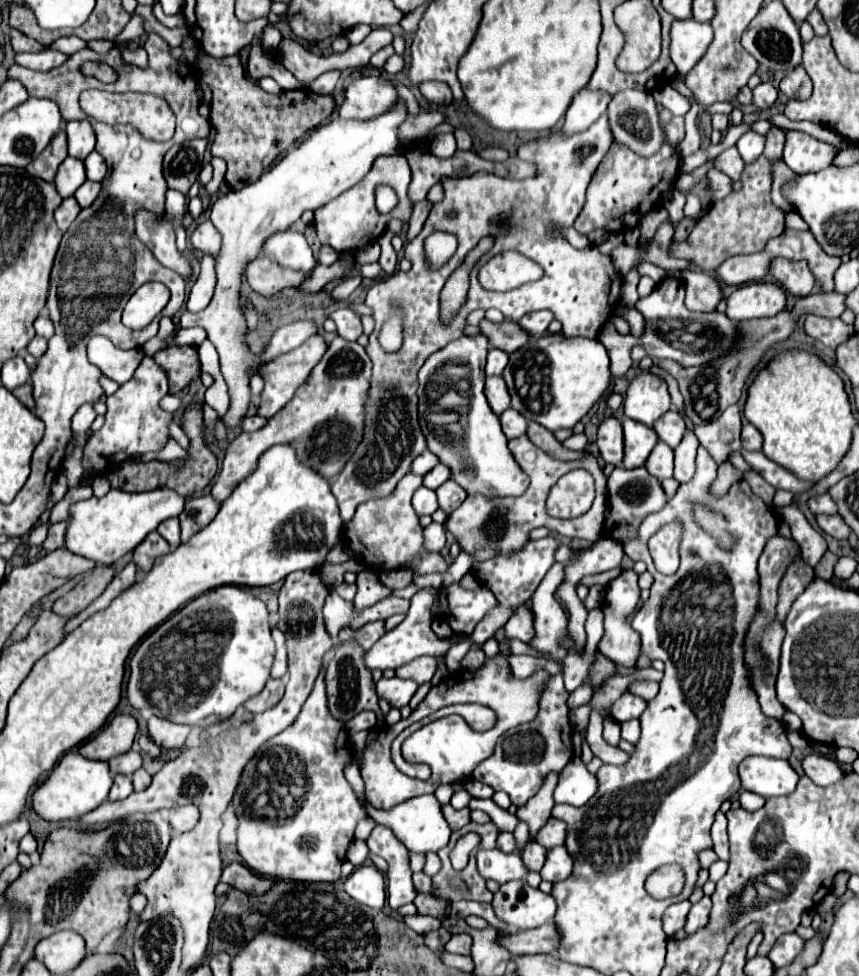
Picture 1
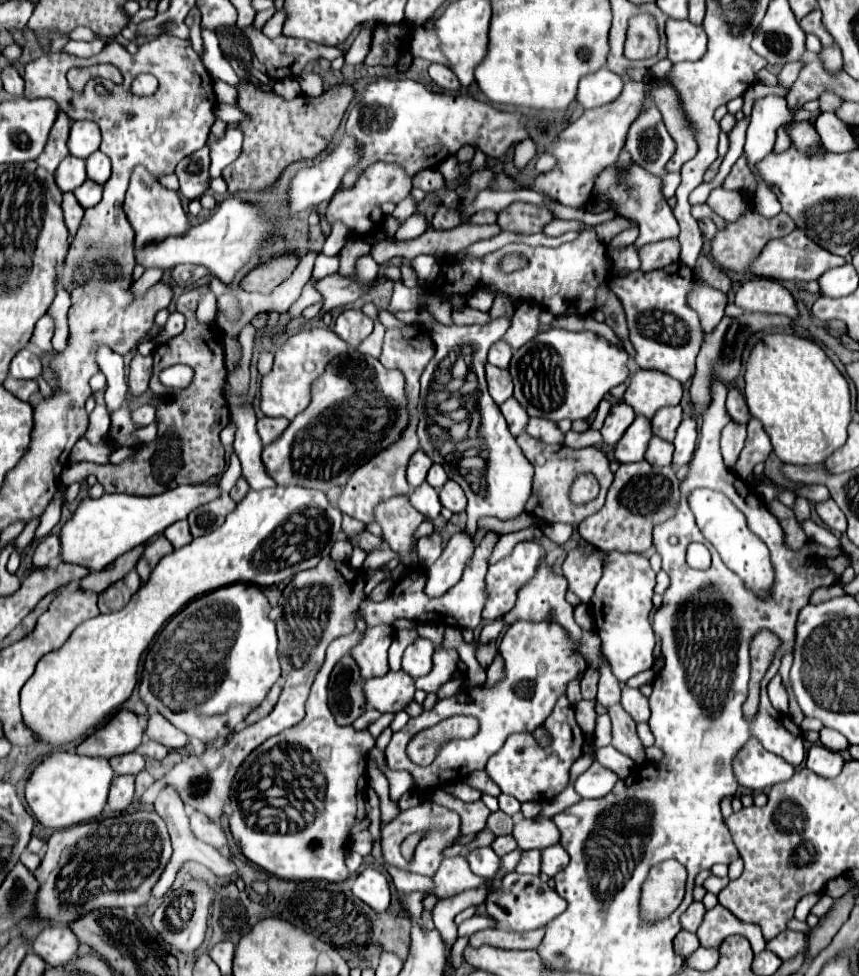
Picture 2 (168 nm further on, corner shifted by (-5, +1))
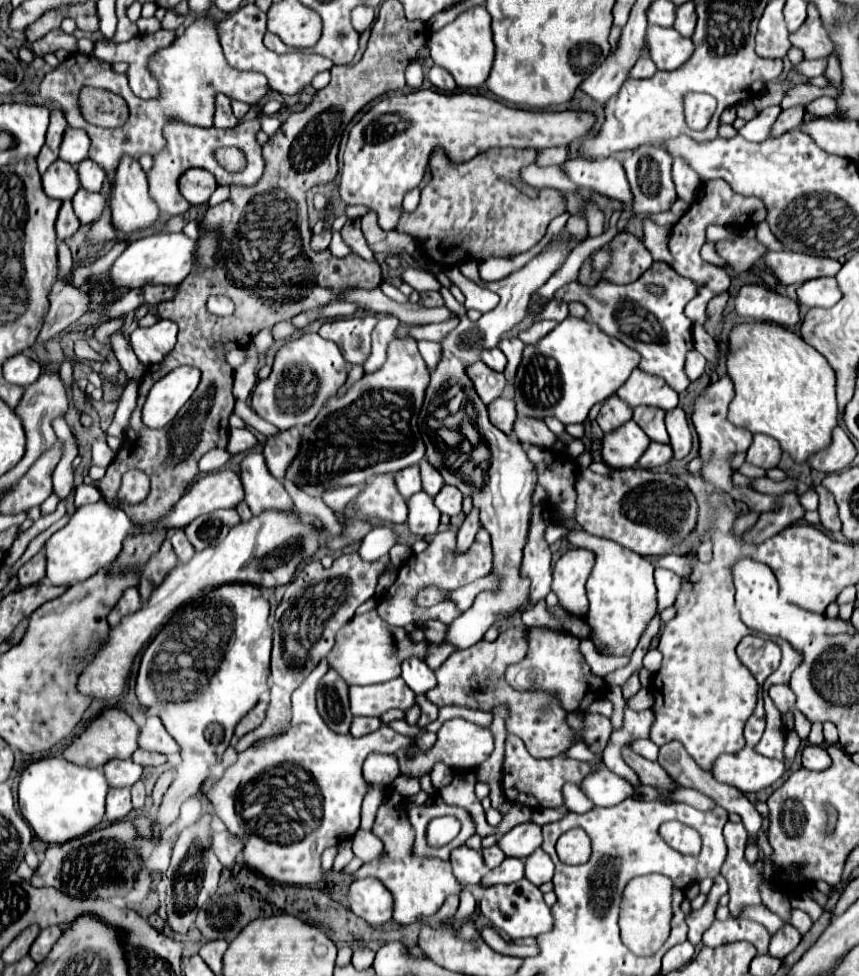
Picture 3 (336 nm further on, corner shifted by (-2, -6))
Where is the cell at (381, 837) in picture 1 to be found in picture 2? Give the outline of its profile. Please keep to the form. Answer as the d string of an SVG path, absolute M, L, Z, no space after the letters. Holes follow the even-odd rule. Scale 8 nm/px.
M423 801L417 807L411 807L407 811L401 811L397 819L393 819L391 823L387 823L383 827L383 855L387 859L387 863L391 863L393 867L405 869L405 871L413 871L419 875L427 875L433 877L433 873L439 869L441 861L445 859L443 851L447 847L455 845L455 835L461 835L459 831L459 815L455 815L455 811L447 811L445 807L439 807L435 801ZM415 831L431 831L431 835L427 835L415 849L415 857L411 861L405 861L399 847L403 843L403 839Z

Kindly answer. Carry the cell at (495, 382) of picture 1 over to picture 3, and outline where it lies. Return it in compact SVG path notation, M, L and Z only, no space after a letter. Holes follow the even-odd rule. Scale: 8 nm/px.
M484 362L472 364L468 368L468 376L472 378L474 388L476 388L476 392L482 398L484 404L490 404L496 398L500 398L504 388L506 388L506 376L500 374L500 372L490 370Z

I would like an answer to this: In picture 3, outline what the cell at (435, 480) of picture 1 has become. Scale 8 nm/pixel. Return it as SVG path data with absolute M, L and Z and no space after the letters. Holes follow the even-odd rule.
M426 460L420 462L420 472L422 472L422 488L424 488L424 492L430 494L430 496L436 496L440 492L440 488L444 486L444 480L442 480L440 472L432 464L428 464Z

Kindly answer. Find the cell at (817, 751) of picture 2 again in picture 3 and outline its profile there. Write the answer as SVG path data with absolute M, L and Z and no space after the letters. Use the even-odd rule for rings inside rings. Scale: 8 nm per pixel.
M806 746L802 750L802 766L806 770L822 772L822 770L830 768L832 762L830 762L830 756L828 756L828 752L826 752L824 746Z

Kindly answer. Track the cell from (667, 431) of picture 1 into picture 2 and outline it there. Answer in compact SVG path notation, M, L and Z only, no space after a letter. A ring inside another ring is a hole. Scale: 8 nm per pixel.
M675 405L675 407L661 407L653 419L651 419L651 425L653 425L653 435L665 439L665 441L673 441L675 437L675 431L679 427L679 423L683 421L683 411L681 411L681 405Z

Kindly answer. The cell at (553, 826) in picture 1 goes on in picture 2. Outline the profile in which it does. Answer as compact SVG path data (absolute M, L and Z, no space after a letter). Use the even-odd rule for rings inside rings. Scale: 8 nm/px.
M519 819L513 827L513 839L517 847L523 851L529 849L545 849L549 845L559 843L559 829L551 819Z

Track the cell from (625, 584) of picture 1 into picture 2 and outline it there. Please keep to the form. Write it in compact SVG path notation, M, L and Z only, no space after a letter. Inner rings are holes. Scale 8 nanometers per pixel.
M609 551L607 563L603 565L603 575L591 597L591 613L595 617L595 631L599 631L603 655L611 663L613 675L625 685L633 675L651 669L655 633L649 623L649 613L653 609L655 591L655 571L649 559L643 555L619 555L619 551Z

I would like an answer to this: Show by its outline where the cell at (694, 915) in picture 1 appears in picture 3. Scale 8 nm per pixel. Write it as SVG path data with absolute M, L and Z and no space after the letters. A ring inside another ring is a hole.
M728 918L728 920L714 920L712 926L704 932L702 944L708 948L716 948L722 944L746 940L754 944L758 954L768 954L768 942L770 934L766 928L754 920L748 918Z

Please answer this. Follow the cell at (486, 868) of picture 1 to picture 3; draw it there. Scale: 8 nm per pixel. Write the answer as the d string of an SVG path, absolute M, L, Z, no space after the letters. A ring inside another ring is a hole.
M460 846L460 850L452 850L450 858L454 876L464 884L480 884L482 870L484 870L484 858L480 850L472 850L468 846Z

